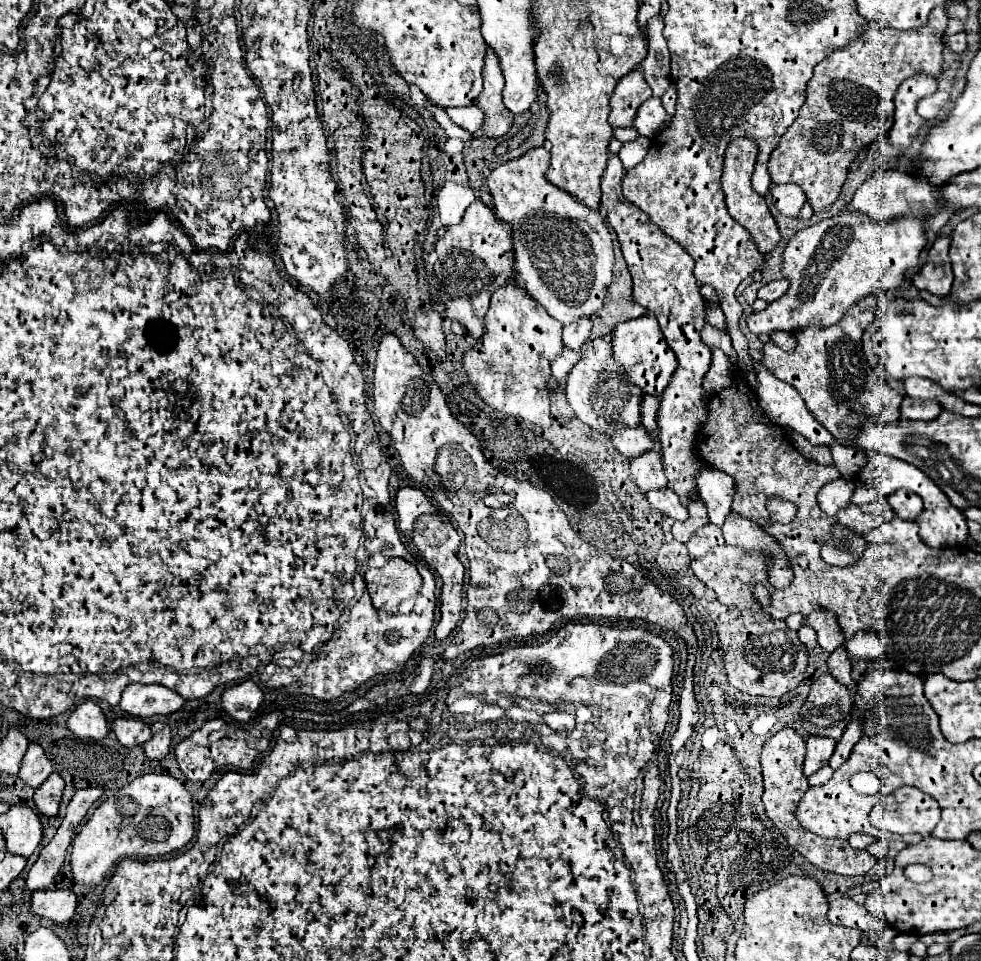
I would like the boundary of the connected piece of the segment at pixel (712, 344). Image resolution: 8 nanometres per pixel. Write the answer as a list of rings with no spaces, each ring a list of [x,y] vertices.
[[[706,323],[704,329],[702,329],[702,341],[704,341],[710,349],[722,349],[722,351],[728,353],[730,359],[736,363],[734,349],[732,349],[732,345],[730,345],[730,337],[728,337],[728,333],[724,333],[722,329],[710,327],[710,323]]]

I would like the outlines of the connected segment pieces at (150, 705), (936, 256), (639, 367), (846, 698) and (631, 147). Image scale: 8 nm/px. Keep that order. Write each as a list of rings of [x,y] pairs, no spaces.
[[[130,683],[120,699],[120,709],[132,717],[148,719],[152,715],[170,715],[184,705],[184,699],[162,685]]]
[[[940,237],[934,241],[934,245],[928,251],[926,263],[920,267],[920,271],[912,275],[912,285],[916,289],[930,291],[938,297],[946,297],[946,293],[950,293],[954,275],[948,249],[950,249],[950,237]]]
[[[646,313],[638,319],[630,319],[616,325],[612,335],[612,345],[614,345],[614,359],[626,369],[628,377],[634,377],[634,383],[644,393],[662,395],[678,363],[674,361],[674,351],[666,345],[666,339],[658,329],[658,321],[654,321],[654,315]]]
[[[826,673],[812,683],[812,689],[800,709],[802,727],[810,735],[824,735],[840,741],[846,725],[852,721],[852,697],[848,687]]]
[[[638,137],[636,141],[630,141],[630,143],[624,143],[618,157],[624,165],[624,169],[632,169],[636,167],[648,153],[650,149],[650,139],[648,137]]]

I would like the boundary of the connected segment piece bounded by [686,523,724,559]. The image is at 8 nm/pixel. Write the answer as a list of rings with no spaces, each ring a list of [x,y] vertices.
[[[712,523],[704,525],[702,529],[698,529],[698,531],[690,537],[690,541],[686,543],[686,547],[688,547],[692,559],[702,557],[706,551],[710,551],[710,549],[716,547],[716,545],[724,545],[724,537],[722,537],[720,527],[712,525]]]

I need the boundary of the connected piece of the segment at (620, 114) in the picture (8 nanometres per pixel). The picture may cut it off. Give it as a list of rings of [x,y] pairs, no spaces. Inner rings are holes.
[[[632,71],[626,77],[620,79],[620,83],[616,85],[616,91],[610,99],[612,103],[612,113],[608,117],[608,123],[616,129],[616,127],[632,127],[634,125],[634,117],[638,107],[652,97],[652,89],[646,83],[644,75],[640,71]]]

